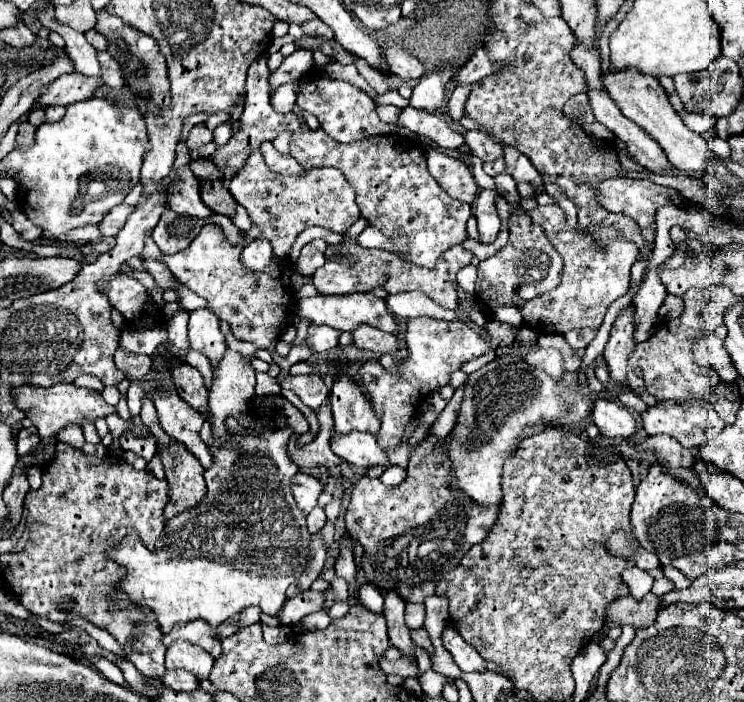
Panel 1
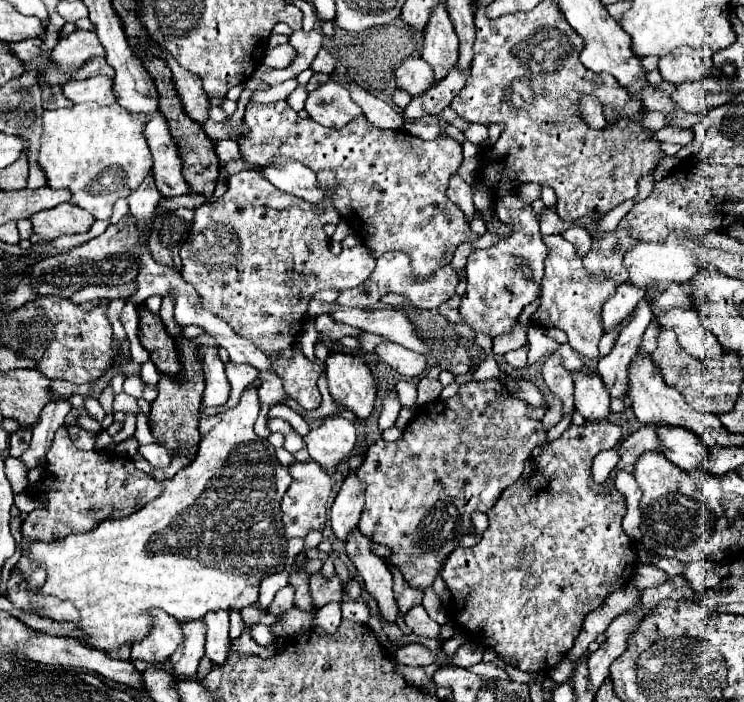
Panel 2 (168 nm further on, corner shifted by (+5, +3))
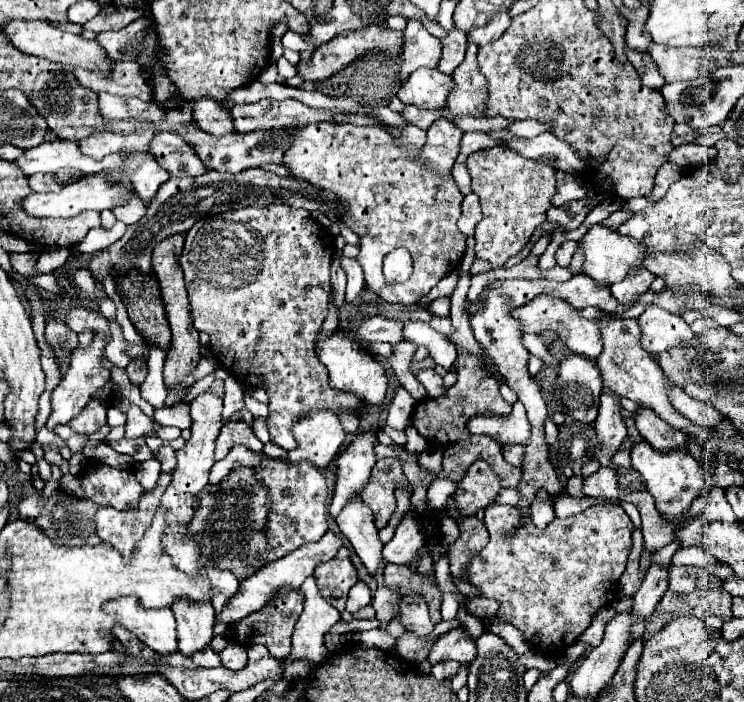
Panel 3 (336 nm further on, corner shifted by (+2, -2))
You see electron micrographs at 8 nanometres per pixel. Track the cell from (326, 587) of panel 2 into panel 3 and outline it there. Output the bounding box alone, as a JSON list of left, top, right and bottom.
[314,559,358,611]

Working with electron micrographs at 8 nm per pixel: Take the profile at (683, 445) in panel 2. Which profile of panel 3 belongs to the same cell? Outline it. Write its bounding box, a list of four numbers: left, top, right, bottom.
[634,407,688,453]

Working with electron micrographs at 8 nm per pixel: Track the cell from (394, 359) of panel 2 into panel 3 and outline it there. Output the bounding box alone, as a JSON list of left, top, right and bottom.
[414,369,448,397]

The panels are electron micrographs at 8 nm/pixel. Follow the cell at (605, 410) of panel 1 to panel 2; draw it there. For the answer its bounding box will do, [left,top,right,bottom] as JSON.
[573,372,611,420]

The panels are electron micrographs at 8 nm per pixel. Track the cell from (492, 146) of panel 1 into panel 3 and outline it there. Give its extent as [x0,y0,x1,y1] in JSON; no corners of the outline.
[510,121,552,137]

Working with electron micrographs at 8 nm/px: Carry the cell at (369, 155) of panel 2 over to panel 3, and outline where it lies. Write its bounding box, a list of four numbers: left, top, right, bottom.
[284,117,466,305]

